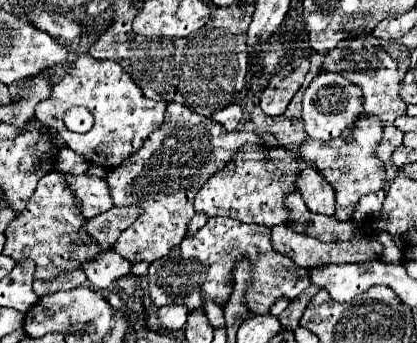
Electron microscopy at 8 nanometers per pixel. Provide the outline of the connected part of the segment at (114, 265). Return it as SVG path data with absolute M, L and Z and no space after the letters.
M110 251L102 257L102 261L90 261L90 265L84 265L82 269L96 289L108 289L112 287L114 277L122 277L122 273L128 273L130 267L130 261L120 257L116 251Z

